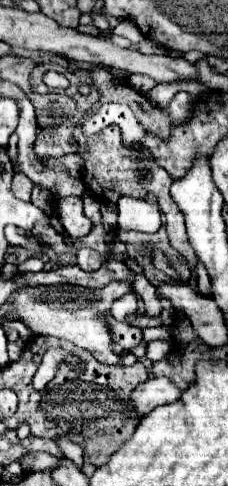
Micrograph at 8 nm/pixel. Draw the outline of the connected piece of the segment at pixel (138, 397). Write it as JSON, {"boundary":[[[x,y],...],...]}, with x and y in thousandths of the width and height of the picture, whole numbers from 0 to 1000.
{"boundary":[[[667,774],[640,786],[605,790],[579,811],[570,811],[570,844],[553,848],[553,860],[596,856],[623,860],[658,844],[711,835],[711,831],[754,831],[789,819],[789,802],[772,802],[772,790],[746,786],[737,778]]]}

